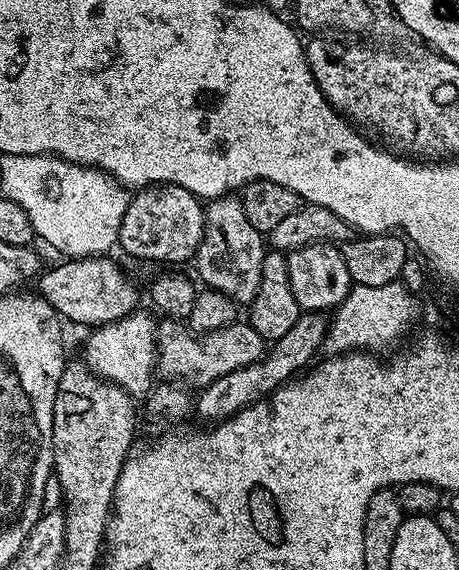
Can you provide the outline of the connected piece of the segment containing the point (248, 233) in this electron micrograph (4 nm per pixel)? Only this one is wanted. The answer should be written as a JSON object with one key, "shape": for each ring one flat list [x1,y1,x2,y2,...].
{"shape":[[235,197,210,200,206,204,204,215,203,240,193,260,193,266,203,278,202,286,225,293,225,297,229,297,236,305,250,305,257,297,263,280,264,232,249,225,243,204]]}

